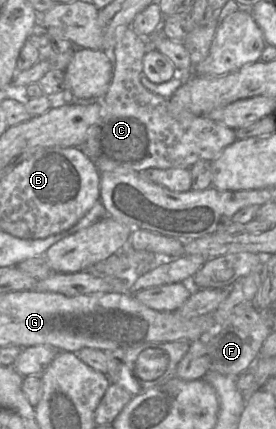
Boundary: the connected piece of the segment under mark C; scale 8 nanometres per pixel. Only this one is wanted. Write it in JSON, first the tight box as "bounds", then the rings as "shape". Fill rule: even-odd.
{"bounds":[79,26,237,173],"shape":[[[118,26],[116,28],[115,46],[110,52],[113,63],[112,80],[108,91],[99,101],[99,119],[89,128],[86,141],[79,147],[94,162],[100,173],[111,171],[140,172],[149,168],[189,169],[200,160],[214,161],[227,146],[237,140],[235,130],[206,116],[194,115],[188,111],[171,113],[168,110],[168,100],[146,89],[140,81],[146,53],[145,38],[138,35],[131,26]]]}

